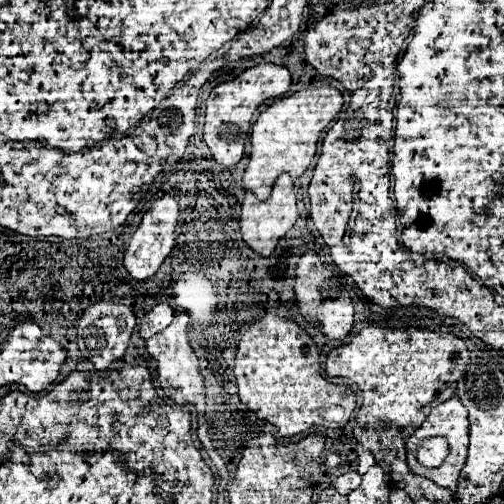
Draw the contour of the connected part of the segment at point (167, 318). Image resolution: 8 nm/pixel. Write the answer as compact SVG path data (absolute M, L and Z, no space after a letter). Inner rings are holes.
M167 303L155 305L155 307L153 307L151 311L147 311L145 317L143 317L143 323L141 323L141 327L139 327L141 337L143 337L143 339L149 339L149 337L153 337L155 333L163 331L163 329L173 321L173 315L175 315L175 311L173 311L171 305L167 305Z

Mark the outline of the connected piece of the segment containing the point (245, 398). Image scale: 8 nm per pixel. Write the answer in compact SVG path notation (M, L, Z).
M275 313L247 327L235 355L235 379L239 399L257 417L275 425L281 437L303 433L313 425L343 429L357 409L357 395L351 387L333 385L321 377L319 351L311 335Z

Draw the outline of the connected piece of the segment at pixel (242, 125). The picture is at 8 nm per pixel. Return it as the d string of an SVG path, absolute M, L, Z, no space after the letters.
M261 63L255 65L247 71L243 71L241 75L237 75L231 81L219 83L209 99L207 99L207 107L205 107L205 143L209 145L213 159L225 167L231 167L235 163L239 163L239 159L243 157L243 147L245 147L245 139L247 139L247 131L249 131L249 123L251 117L255 113L255 109L269 99L271 95L283 95L289 91L291 85L291 73L281 67L281 65L273 65L273 63Z

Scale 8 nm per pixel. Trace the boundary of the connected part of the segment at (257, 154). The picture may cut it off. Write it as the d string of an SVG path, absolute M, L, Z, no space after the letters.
M331 85L307 87L289 97L275 99L255 121L251 131L253 153L249 157L249 167L243 175L243 187L253 191L257 199L267 199L273 179L281 173L289 173L291 177L299 177L311 165L317 141L321 133L329 127L335 115L343 107L343 95L339 89Z

